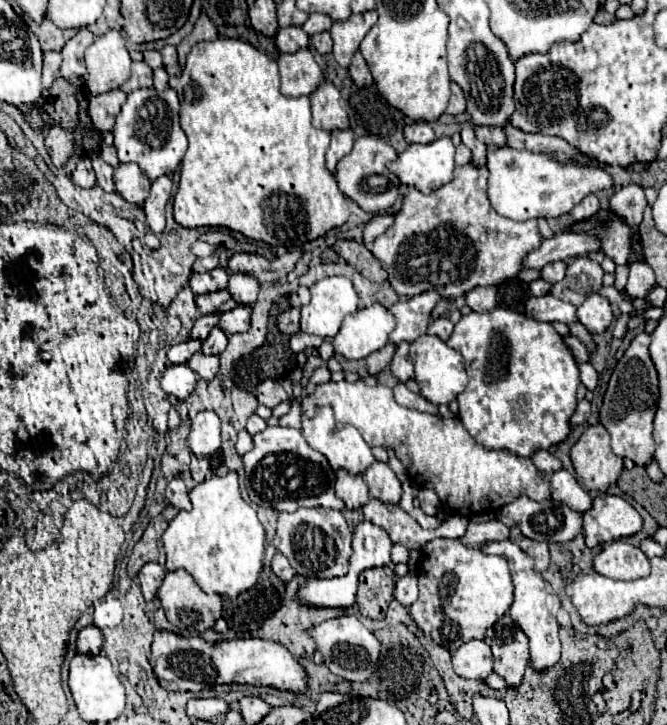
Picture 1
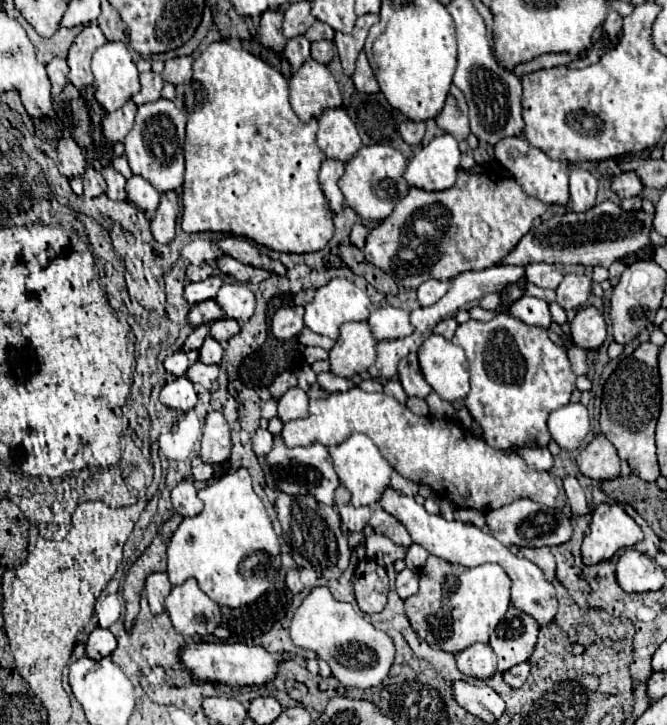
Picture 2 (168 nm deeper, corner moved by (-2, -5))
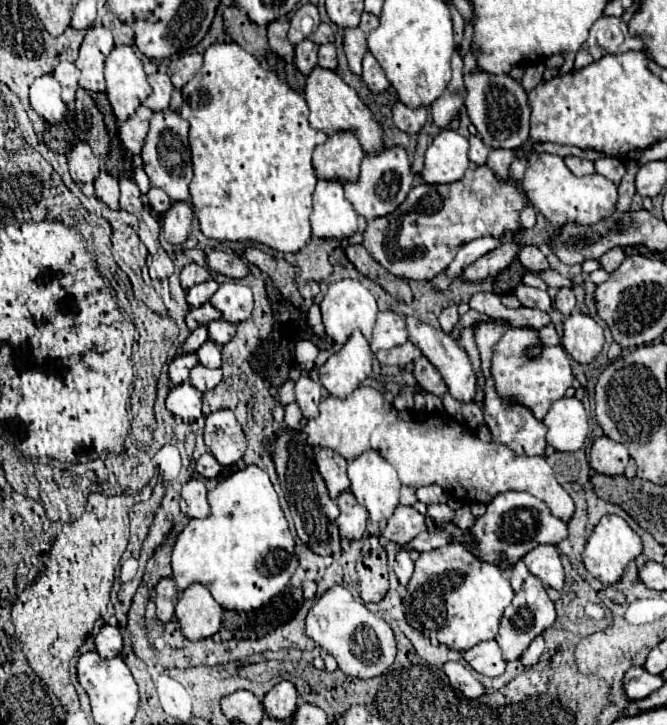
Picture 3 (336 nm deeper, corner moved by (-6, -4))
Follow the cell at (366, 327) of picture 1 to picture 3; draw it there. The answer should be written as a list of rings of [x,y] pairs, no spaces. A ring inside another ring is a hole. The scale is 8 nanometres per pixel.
[[[354,330],[348,342],[318,368],[322,386],[336,398],[352,394],[372,372],[374,354],[370,342],[360,330]]]

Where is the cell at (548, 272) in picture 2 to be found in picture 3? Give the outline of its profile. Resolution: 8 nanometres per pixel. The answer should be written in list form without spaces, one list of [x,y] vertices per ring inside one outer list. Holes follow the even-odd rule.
[[[524,246],[518,258],[520,258],[520,264],[524,268],[528,268],[530,272],[534,272],[534,274],[540,274],[540,272],[544,272],[544,270],[550,268],[546,256],[536,246]]]

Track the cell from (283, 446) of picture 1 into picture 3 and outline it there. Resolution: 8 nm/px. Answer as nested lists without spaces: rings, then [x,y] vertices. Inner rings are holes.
[[[316,448],[314,460],[320,476],[326,482],[326,488],[330,492],[330,498],[338,498],[340,492],[348,490],[350,480],[346,476],[346,458],[342,458],[338,452],[330,448]]]

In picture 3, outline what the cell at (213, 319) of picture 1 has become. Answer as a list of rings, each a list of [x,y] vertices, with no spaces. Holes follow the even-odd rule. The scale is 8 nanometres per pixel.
[[[200,326],[200,328],[196,328],[190,336],[188,336],[188,340],[182,344],[182,354],[188,354],[188,352],[196,352],[204,342],[208,340],[208,328],[206,326]]]

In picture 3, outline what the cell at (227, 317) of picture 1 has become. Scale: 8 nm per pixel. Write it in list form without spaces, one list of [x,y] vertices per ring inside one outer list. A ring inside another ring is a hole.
[[[220,318],[220,320],[214,320],[212,324],[208,324],[208,332],[210,332],[210,338],[212,338],[216,344],[224,346],[224,344],[226,344],[228,340],[232,340],[232,336],[236,334],[236,326],[234,326],[232,322]]]

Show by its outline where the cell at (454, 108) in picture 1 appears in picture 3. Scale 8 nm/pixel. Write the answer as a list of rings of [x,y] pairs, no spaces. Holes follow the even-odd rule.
[[[456,50],[452,54],[452,80],[450,80],[448,88],[444,90],[444,94],[430,108],[434,122],[442,130],[448,130],[452,120],[456,116],[460,116],[464,102],[466,102],[466,88],[464,88],[464,78],[462,78],[462,56]]]

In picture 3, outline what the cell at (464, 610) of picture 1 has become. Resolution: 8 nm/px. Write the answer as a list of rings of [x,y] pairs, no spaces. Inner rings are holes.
[[[448,544],[430,552],[422,552],[416,570],[408,582],[404,602],[408,600],[406,620],[422,634],[436,638],[440,644],[466,652],[478,642],[492,640],[498,634],[500,618],[512,602],[514,590],[506,574],[490,562],[478,560],[458,544]]]

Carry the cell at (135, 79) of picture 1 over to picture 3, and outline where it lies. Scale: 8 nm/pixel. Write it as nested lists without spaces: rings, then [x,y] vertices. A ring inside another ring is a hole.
[[[150,74],[148,82],[152,86],[152,94],[144,100],[144,106],[148,106],[150,110],[166,110],[168,102],[170,102],[170,94],[174,90],[170,78],[166,74]]]

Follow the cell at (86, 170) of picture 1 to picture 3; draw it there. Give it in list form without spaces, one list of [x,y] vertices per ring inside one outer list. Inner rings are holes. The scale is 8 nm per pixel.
[[[100,172],[100,176],[94,180],[94,190],[96,190],[96,198],[102,200],[106,206],[110,208],[118,208],[118,180],[112,178],[108,172]]]

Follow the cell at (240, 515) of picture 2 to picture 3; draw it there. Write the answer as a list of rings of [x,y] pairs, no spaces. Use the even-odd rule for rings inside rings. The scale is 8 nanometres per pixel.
[[[252,464],[234,472],[208,492],[208,502],[212,504],[210,516],[190,520],[174,544],[172,578],[176,588],[182,592],[198,582],[204,584],[214,600],[226,610],[256,610],[288,584],[298,566],[294,538],[278,504],[278,494],[274,492],[268,474]]]

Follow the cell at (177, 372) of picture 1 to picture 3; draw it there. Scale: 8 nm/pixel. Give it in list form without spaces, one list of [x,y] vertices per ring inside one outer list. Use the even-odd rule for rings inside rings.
[[[190,382],[174,386],[166,398],[166,408],[186,422],[194,422],[202,416],[202,392]]]

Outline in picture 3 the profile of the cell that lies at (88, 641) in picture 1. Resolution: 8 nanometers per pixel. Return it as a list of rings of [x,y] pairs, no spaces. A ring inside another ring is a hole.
[[[104,624],[98,632],[98,636],[94,638],[94,644],[96,644],[96,652],[102,658],[114,658],[122,652],[122,636],[116,626]]]

